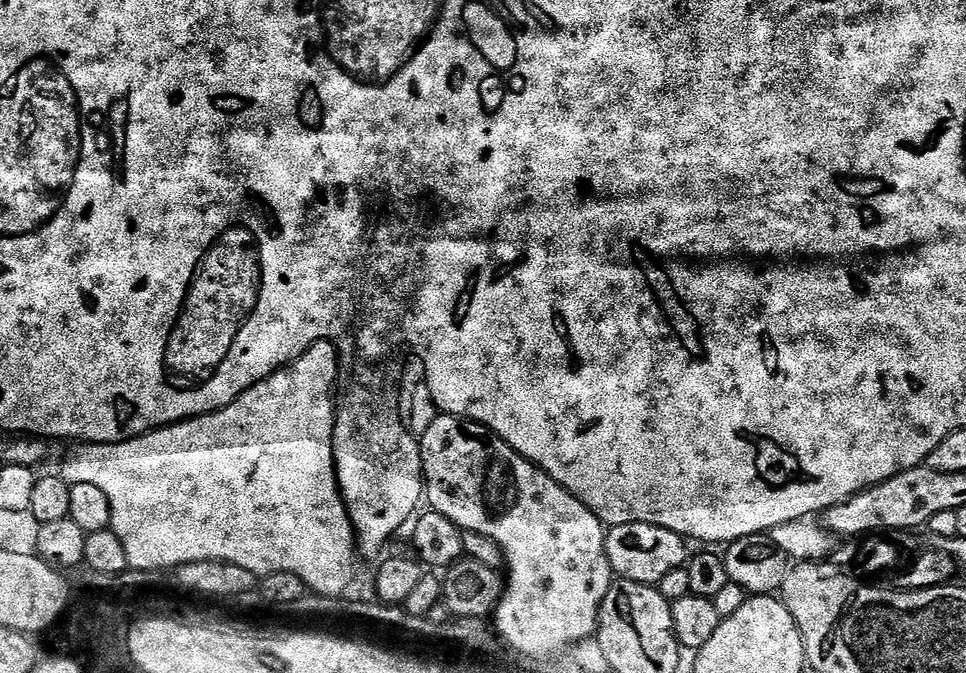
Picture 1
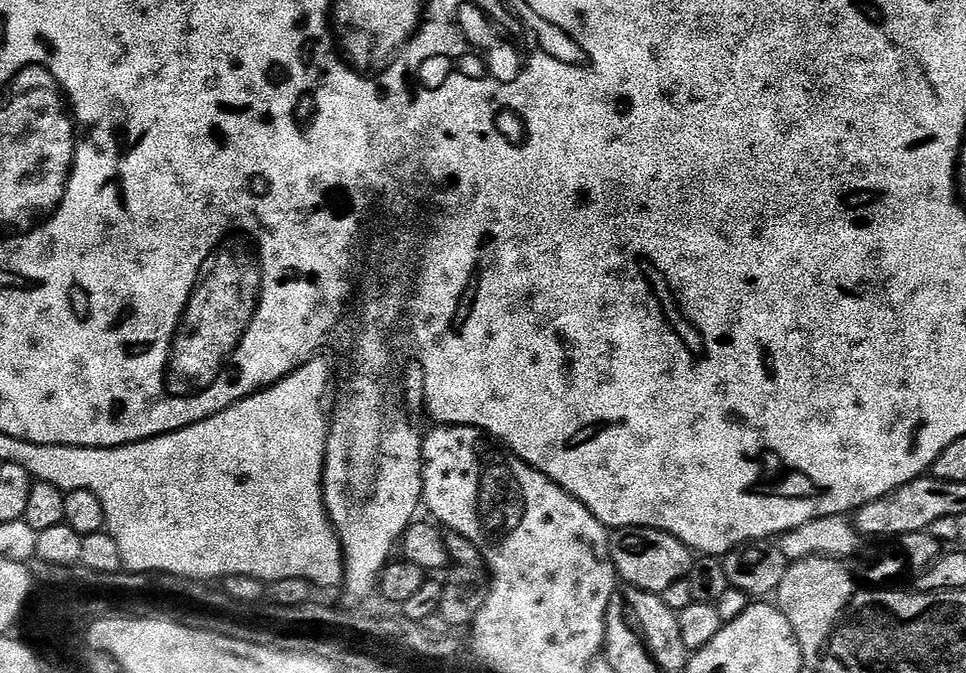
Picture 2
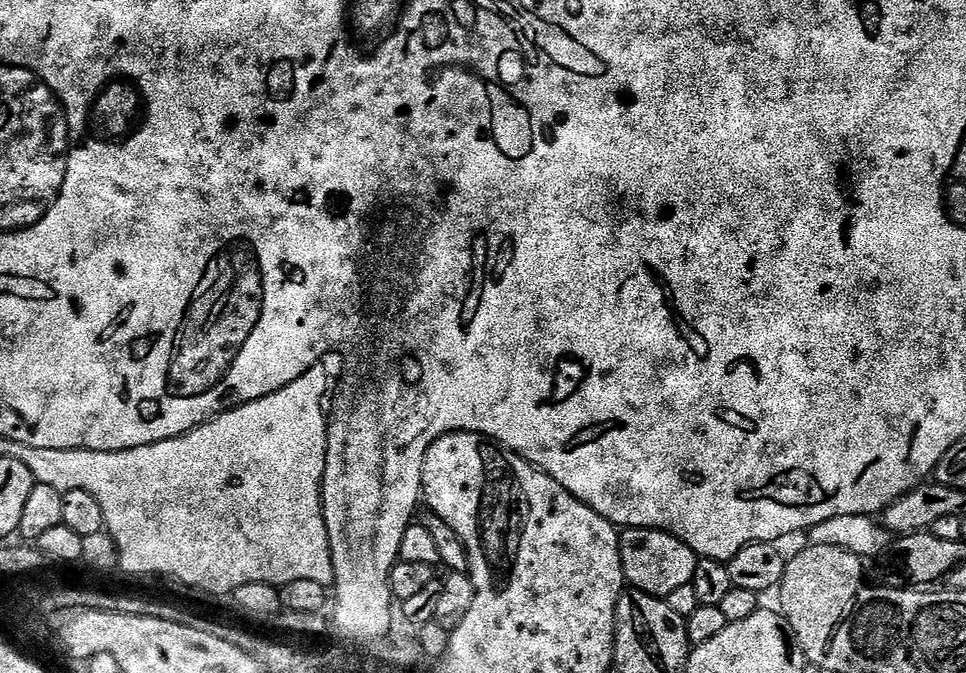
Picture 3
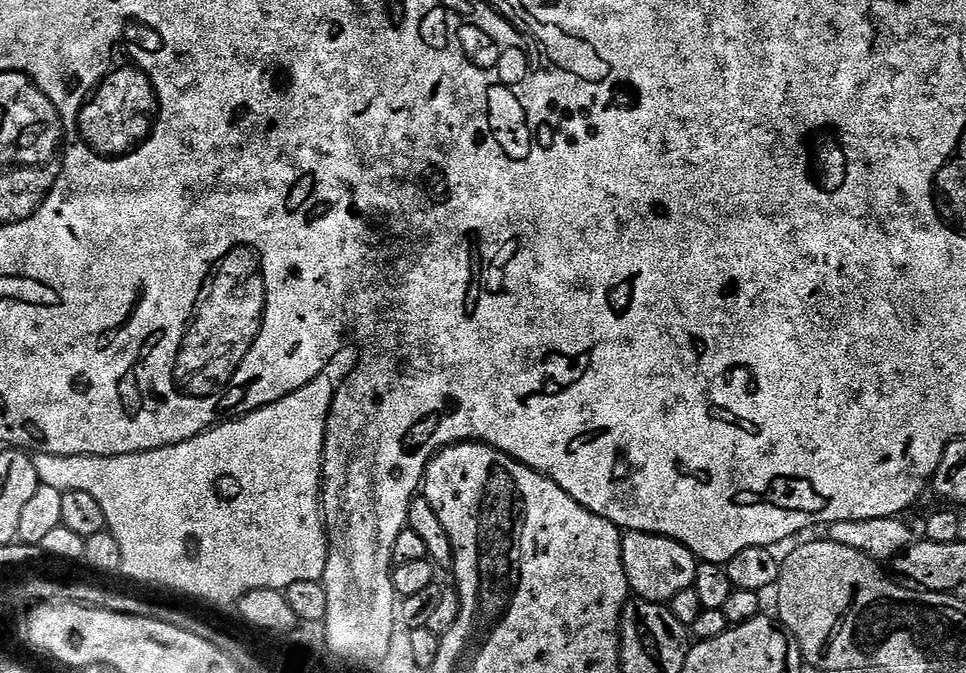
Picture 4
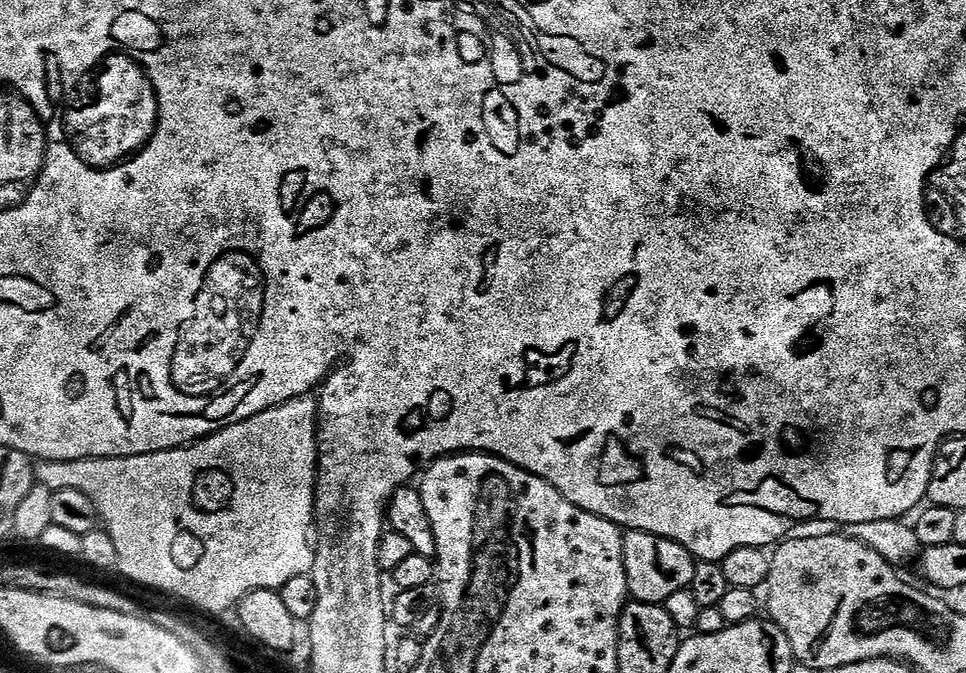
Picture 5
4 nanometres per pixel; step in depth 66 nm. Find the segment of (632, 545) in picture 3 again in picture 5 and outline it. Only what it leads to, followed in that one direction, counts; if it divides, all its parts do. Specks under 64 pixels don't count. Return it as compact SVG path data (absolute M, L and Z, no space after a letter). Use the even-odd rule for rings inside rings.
M631 530L624 532L624 561L631 599L642 604L663 604L670 598L670 594L691 588L698 563L686 546L670 538Z

